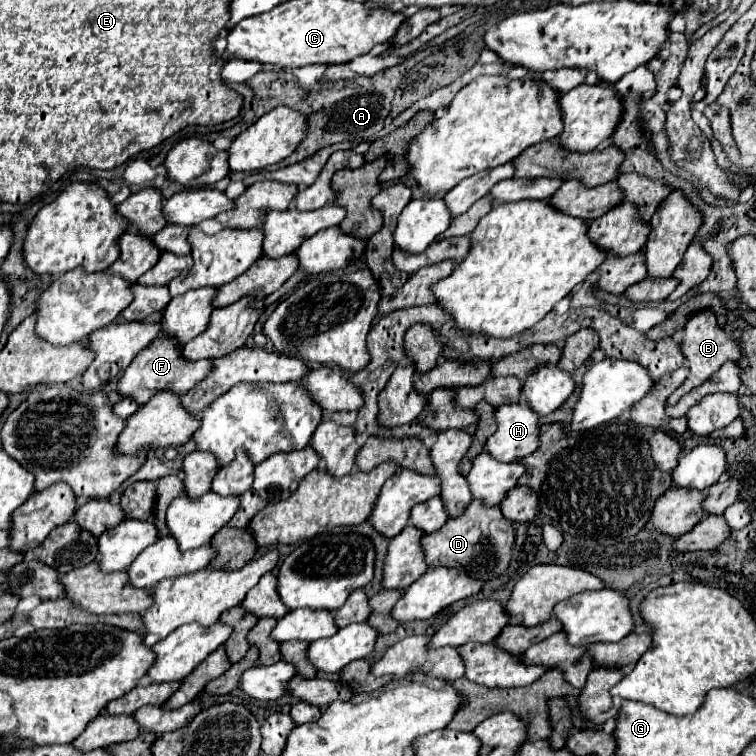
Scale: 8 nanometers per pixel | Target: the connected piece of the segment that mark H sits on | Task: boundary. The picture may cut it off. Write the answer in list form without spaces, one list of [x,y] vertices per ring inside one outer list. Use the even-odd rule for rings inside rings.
[[[527,402],[499,406],[497,432],[487,440],[485,450],[501,462],[513,462],[533,454],[539,448],[539,420],[539,414]]]

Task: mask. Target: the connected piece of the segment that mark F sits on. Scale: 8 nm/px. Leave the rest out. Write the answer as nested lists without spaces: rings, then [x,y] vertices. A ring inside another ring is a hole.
[[[163,336],[155,340],[147,350],[135,356],[135,360],[129,364],[129,368],[123,372],[119,380],[119,392],[123,396],[135,398],[139,404],[145,404],[147,400],[151,400],[153,394],[157,394],[159,390],[173,390],[177,394],[185,394],[187,390],[191,390],[191,386],[201,382],[211,372],[211,368],[213,368],[213,360],[189,362],[183,358],[179,342],[175,338]]]

